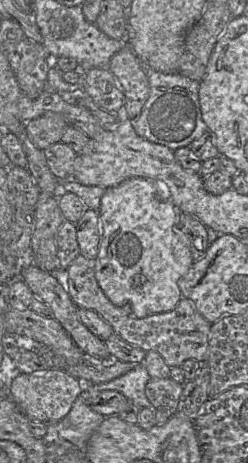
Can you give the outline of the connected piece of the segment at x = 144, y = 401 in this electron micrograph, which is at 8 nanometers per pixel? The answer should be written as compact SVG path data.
M138 364L126 374L107 383L94 384L93 390L114 390L126 396L138 408L153 407L145 394L145 388L151 377L144 365Z

